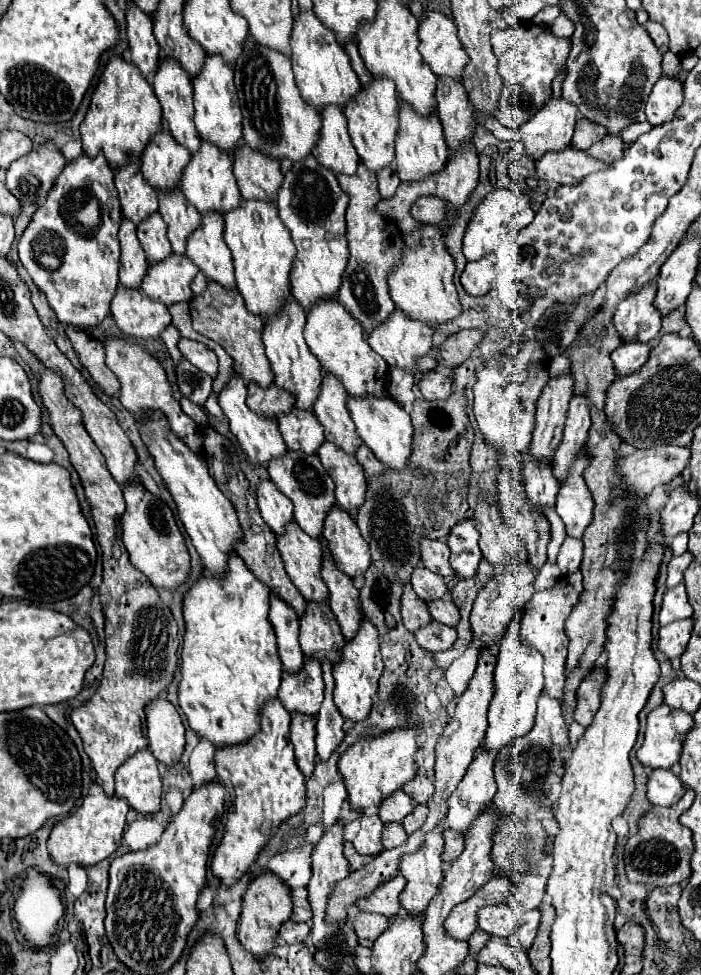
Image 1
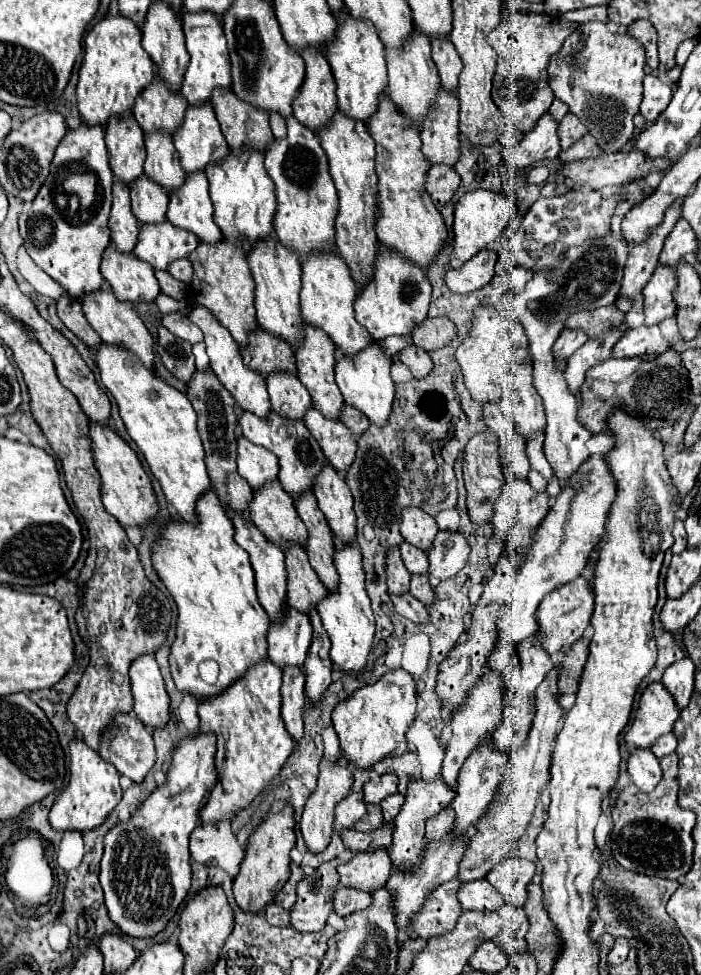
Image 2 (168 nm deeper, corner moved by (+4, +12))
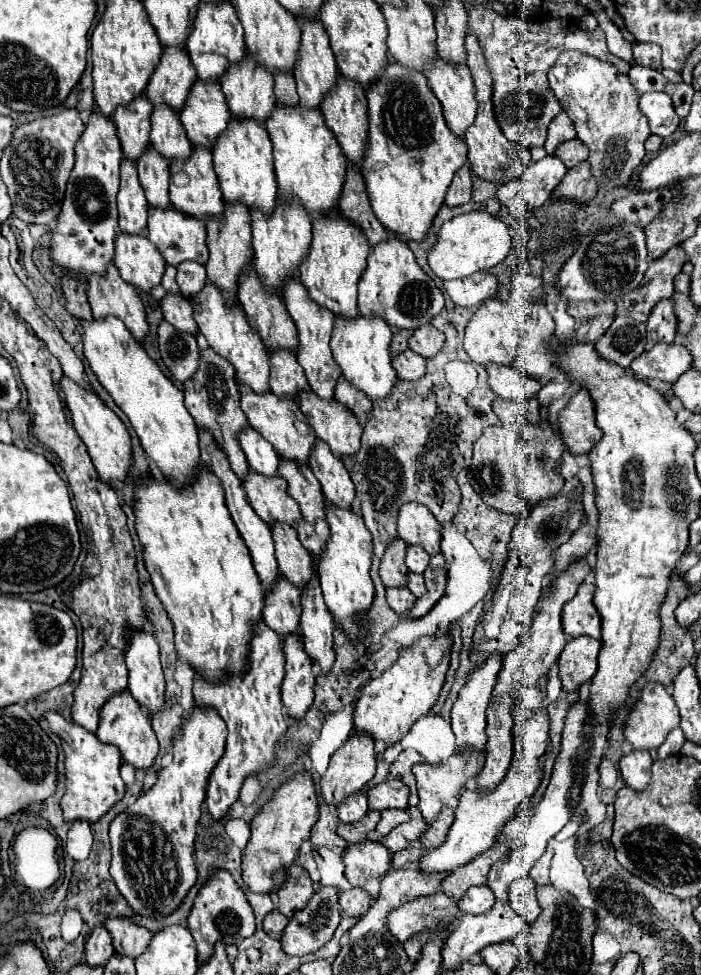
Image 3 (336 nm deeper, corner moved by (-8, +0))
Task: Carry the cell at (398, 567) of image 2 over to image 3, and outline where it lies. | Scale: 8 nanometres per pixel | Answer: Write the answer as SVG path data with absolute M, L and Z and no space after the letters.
M397 538L387 548L383 560L381 560L381 580L389 588L405 588L407 586L407 566L405 566L405 550L407 544Z

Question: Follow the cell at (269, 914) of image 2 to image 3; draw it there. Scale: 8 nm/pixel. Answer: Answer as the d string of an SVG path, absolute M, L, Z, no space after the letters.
M273 910L271 914L267 914L265 920L263 920L263 928L265 928L265 932L267 932L271 938L275 938L275 940L281 940L283 930L285 930L287 924L289 924L287 916L283 916L283 914L277 912L277 910Z

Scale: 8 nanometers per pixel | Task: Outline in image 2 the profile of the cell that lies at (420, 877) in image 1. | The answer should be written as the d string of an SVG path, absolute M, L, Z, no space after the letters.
M423 778L409 780L405 804L403 804L399 816L395 818L393 848L389 852L395 868L399 868L399 870L411 870L415 864L419 864L421 852L425 848L425 820L431 818L431 816L435 816L435 814L439 814L445 806L451 804L453 798L455 798L455 790L447 788L447 782L443 778L435 778L431 782L427 782Z

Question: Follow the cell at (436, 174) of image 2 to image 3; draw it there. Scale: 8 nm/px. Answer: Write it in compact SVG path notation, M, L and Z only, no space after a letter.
M463 166L453 176L453 182L451 182L447 196L445 196L445 206L455 208L455 206L461 206L461 204L467 204L467 200L471 200L471 190L473 190L471 172L469 172L469 168Z

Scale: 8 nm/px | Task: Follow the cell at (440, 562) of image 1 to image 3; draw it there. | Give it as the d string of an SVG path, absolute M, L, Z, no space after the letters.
M405 504L399 512L397 534L407 544L417 544L425 548L427 554L435 556L441 550L441 524L439 520L421 504Z

